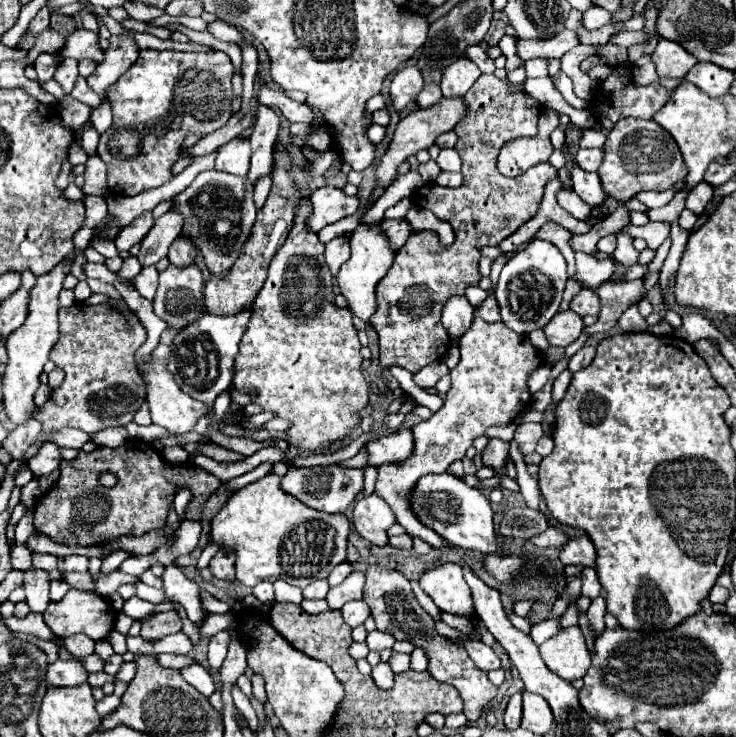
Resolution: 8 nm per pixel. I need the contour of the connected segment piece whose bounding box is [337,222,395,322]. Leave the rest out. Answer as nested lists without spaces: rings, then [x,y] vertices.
[[[359,224],[351,232],[351,258],[343,262],[343,268],[339,268],[337,284],[341,288],[341,294],[347,298],[347,306],[351,312],[355,312],[361,320],[369,322],[371,314],[375,312],[375,286],[377,282],[387,274],[387,270],[393,264],[395,252],[391,250],[391,244],[387,240],[387,234],[381,230],[381,224]]]

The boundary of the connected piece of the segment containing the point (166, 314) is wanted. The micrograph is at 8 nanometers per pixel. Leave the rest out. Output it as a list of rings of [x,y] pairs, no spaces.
[[[197,266],[191,268],[167,268],[165,272],[159,274],[159,288],[153,300],[155,314],[167,322],[169,328],[181,330],[193,320],[199,320],[205,316],[205,302],[203,302],[203,276]]]

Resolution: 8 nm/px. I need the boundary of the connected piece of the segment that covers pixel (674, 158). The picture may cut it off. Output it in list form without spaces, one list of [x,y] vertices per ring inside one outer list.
[[[621,118],[607,134],[605,158],[599,168],[605,192],[617,200],[629,200],[641,190],[669,190],[675,182],[687,176],[681,152],[675,140],[653,120]]]

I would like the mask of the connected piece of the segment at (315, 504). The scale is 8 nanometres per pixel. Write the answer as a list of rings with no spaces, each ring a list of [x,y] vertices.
[[[291,464],[289,472],[281,478],[281,488],[283,492],[291,494],[293,498],[297,498],[309,508],[337,514],[337,512],[343,512],[355,500],[357,492],[363,488],[363,470],[345,468],[339,464],[313,466],[313,468],[297,468]]]

